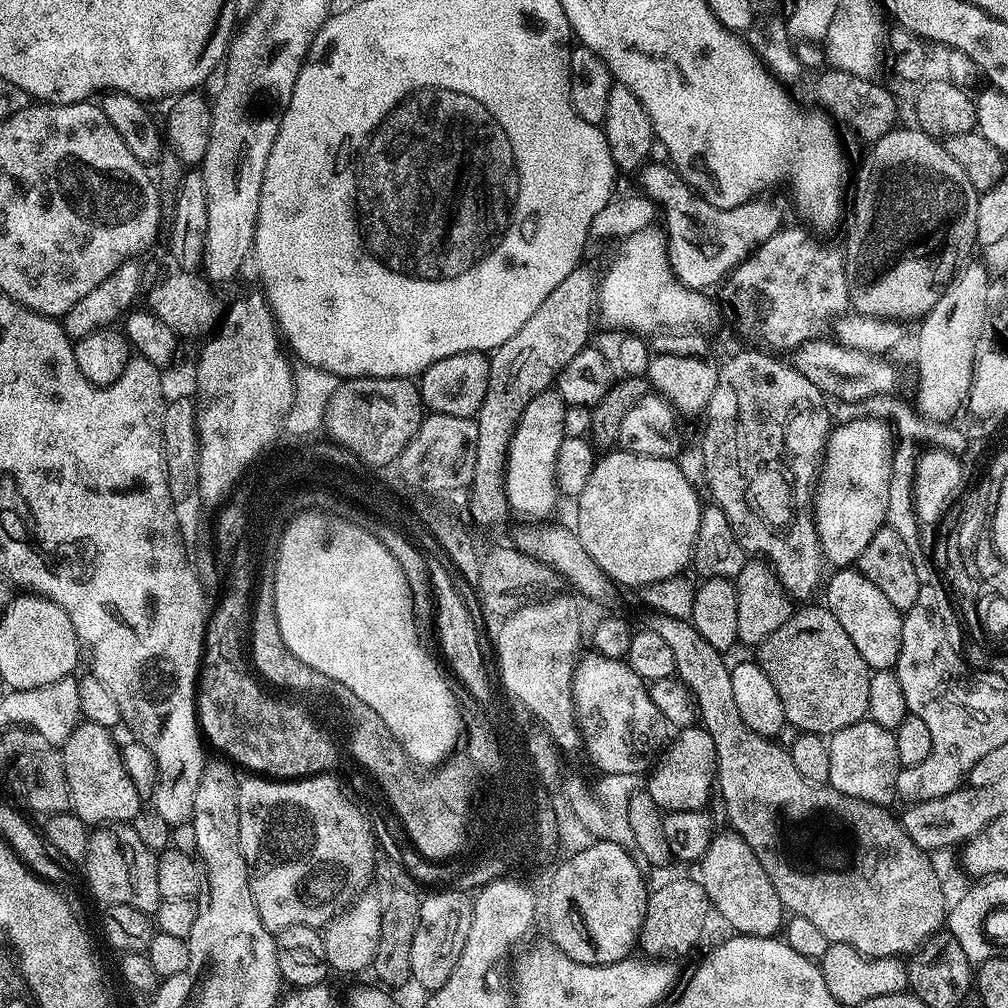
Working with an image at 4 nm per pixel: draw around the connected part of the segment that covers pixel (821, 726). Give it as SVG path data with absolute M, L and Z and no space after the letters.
M800 606L795 609L786 622L782 622L782 626L778 626L778 630L774 630L774 634L770 634L770 638L766 638L758 646L758 663L760 668L766 674L766 678L770 678L770 682L774 682L774 690L778 690L780 701L782 702L782 710L784 711L785 721L793 723L800 732L817 732L818 735L825 738L832 735L833 732L842 730L846 726L850 726L854 722L865 719L868 715L868 703L870 702L870 678L873 669L869 668L866 658L862 658L862 654L858 654L858 650L854 647L854 642L850 642L850 637L846 635L846 630L842 630L838 618L834 618L834 614L828 611L827 607L820 608L804 608L808 606Z

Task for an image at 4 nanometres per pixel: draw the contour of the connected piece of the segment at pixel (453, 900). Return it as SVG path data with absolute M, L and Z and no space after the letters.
M436 890L431 894L425 895L420 906L420 925L414 934L414 946L410 946L410 970L412 980L420 983L424 987L425 993L433 992L443 986L450 978L450 970L458 962L462 954L462 946L466 942L466 934L470 930L472 921L472 900L463 891Z

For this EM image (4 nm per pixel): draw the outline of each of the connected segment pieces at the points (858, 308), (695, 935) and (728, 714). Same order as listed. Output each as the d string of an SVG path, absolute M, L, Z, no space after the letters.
M897 126L892 132L882 138L878 138L875 143L868 148L864 161L860 164L860 169L854 172L854 188L856 184L856 197L850 200L850 216L852 212L852 225L848 228L848 252L843 253L844 273L848 283L848 302L853 313L862 316L873 316L875 320L891 320L895 322L915 321L922 318L938 302L938 298L944 292L945 286L952 281L958 269L961 267L962 259L968 251L976 248L976 223L978 222L978 202L980 196L970 186L970 178L962 171L962 166L946 154L943 143L935 136L929 136L926 132L921 132L919 127L903 128Z
M699 879L668 880L660 889L653 891L648 897L646 914L640 931L639 947L645 948L652 958L676 958L688 952L700 940L704 927L708 924L710 905L708 895Z
M657 612L650 615L646 620L647 627L653 628L658 634L662 634L662 639L666 641L666 646L670 646L674 653L674 662L676 663L676 676L681 682L692 691L692 697L696 699L696 709L698 711L698 720L702 727L709 732L710 738L714 742L716 751L716 775L715 783L720 786L720 796L724 799L724 812L728 815L731 831L737 832L754 850L758 862L762 862L762 870L770 878L774 890L778 894L780 901L784 903L785 909L791 915L807 918L815 928L822 930L826 938L833 944L849 944L854 950L858 950L864 956L895 956L897 958L907 957L916 951L928 937L941 931L942 925L946 920L946 903L944 904L944 892L940 889L940 880L936 877L936 868L932 865L933 857L925 852L923 848L914 843L910 834L900 825L899 819L888 813L889 809L882 804L871 804L858 798L850 798L850 794L842 794L834 790L832 785L811 784L794 766L787 748L780 747L775 739L759 736L754 730L742 722L742 714L738 714L738 706L734 702L734 682L732 681L732 670L729 661L724 661L725 653L715 649L710 643L706 642L688 620L679 620L670 618L666 614Z

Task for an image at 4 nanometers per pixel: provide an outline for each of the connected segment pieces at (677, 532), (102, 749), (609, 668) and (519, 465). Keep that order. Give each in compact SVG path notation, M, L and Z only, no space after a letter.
M609 451L597 459L586 486L575 497L576 536L617 586L640 590L645 584L681 575L693 563L702 501L676 463L675 459Z
M81 722L62 749L66 782L70 786L72 799L71 811L89 826L128 824L142 811L142 797L138 790L134 790L130 774L126 774L121 745L116 745L112 735L109 729L102 726Z
M599 654L591 655L579 657L572 679L572 697L576 703L576 722L582 745L601 773L610 776L647 773L669 739L670 726L666 718L662 718L662 710L654 706L648 684L634 674L629 664Z
M549 390L538 394L526 410L522 410L522 418L514 430L514 438L508 451L508 473L506 474L506 490L508 506L513 513L526 512L530 518L544 518L558 501L556 487L556 459L558 446L564 441L564 399L559 392Z

